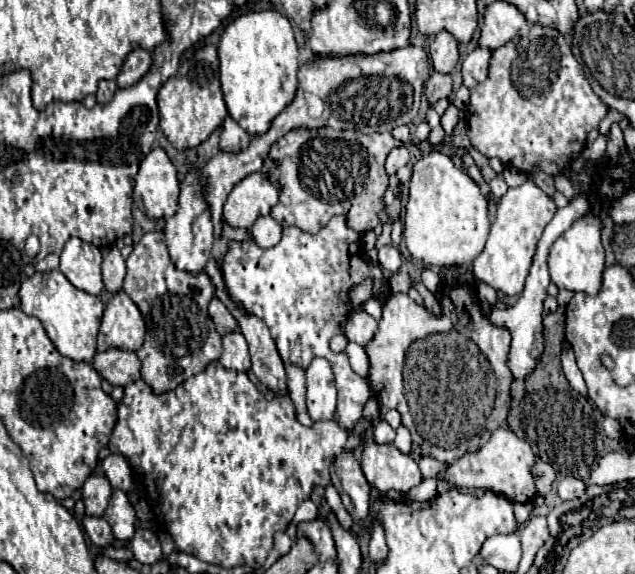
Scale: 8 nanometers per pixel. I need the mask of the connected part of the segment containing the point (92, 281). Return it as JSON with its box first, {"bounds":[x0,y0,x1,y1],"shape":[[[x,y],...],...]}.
{"bounds":[59,238,103,296],"shape":[[[71,238],[61,252],[59,270],[75,288],[83,292],[97,296],[103,290],[101,250],[89,242]]]}

